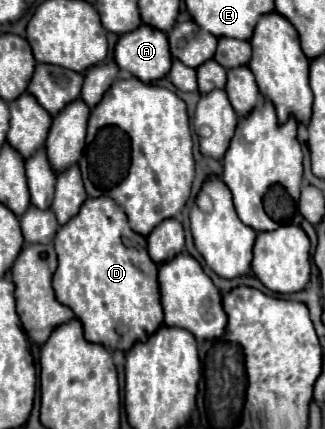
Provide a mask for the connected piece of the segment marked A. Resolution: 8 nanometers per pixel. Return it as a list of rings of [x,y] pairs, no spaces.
[[[142,24],[118,38],[114,48],[116,64],[142,82],[154,82],[168,74],[172,64],[168,38],[164,32]]]

